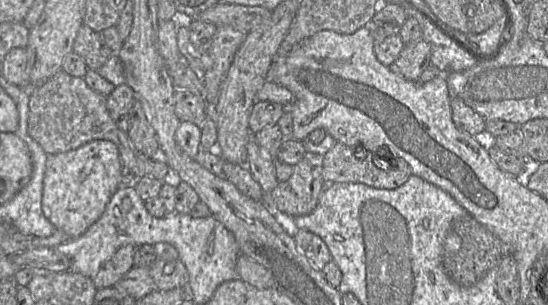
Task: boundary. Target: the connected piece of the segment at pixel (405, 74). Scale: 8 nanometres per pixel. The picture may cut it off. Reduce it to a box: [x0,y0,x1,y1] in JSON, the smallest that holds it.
[391,40,431,81]

